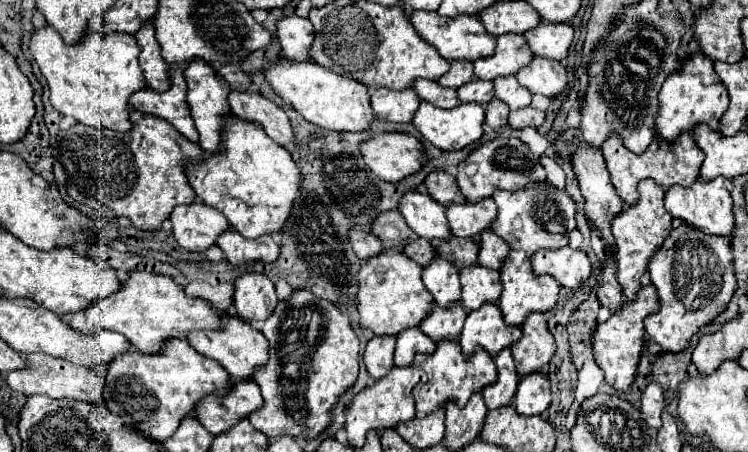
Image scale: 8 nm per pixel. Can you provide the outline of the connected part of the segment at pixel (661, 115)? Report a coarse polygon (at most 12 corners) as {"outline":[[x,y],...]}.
{"outline":[[702,52],[658,92],[656,130],[718,128],[728,92]]}

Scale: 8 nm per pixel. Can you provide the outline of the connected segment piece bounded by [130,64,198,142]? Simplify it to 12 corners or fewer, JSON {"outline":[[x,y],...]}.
{"outline":[[170,66],[170,88],[140,88],[130,96],[138,112],[168,120],[198,142],[182,66]]}

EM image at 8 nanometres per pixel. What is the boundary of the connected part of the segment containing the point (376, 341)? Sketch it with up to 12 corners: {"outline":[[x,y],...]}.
{"outline":[[394,336],[368,340],[364,364],[374,380],[394,366]]}

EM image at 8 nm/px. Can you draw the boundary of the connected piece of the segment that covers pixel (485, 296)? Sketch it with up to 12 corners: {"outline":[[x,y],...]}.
{"outline":[[460,270],[462,304],[468,310],[496,302],[498,270]]}

